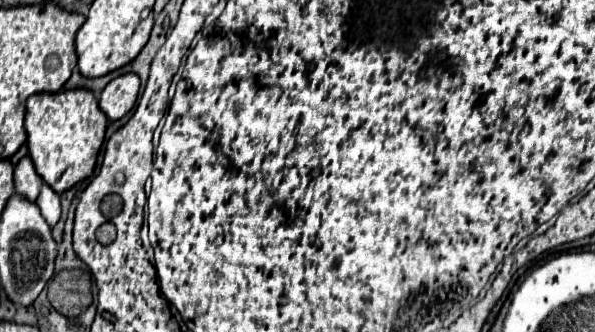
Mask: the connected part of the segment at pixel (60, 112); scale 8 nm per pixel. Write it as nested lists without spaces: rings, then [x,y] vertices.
[[[61,90],[57,94],[35,94],[27,100],[25,114],[29,156],[37,174],[57,194],[89,178],[97,166],[97,156],[105,140],[107,116],[89,90]]]

